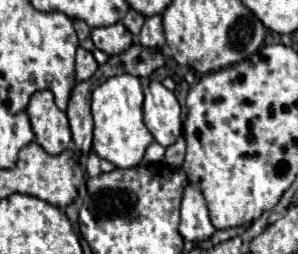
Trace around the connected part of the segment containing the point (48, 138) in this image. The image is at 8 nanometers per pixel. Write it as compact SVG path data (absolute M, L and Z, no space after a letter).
M39 91L31 97L27 115L31 119L35 143L43 147L49 155L59 155L61 151L71 147L67 115L57 109L49 91Z

